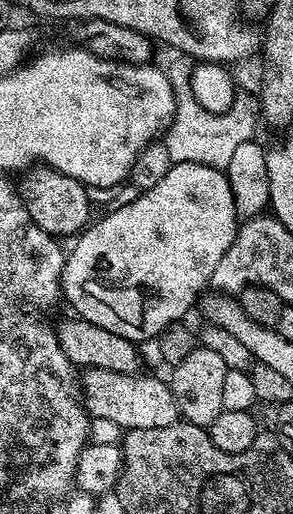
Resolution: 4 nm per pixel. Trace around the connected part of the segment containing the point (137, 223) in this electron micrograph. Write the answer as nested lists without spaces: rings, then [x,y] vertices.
[[[174,163],[158,183],[134,195],[135,197],[130,203],[125,203],[122,207],[107,212],[98,223],[97,220],[90,222],[89,226],[76,236],[74,243],[77,244],[71,249],[68,248],[65,256],[65,268],[61,274],[61,294],[64,302],[66,304],[69,302],[73,306],[72,314],[76,318],[85,319],[92,325],[107,329],[108,332],[117,333],[120,337],[125,337],[136,345],[140,345],[145,340],[156,340],[161,331],[167,329],[172,323],[182,322],[186,318],[184,315],[192,307],[194,310],[195,304],[202,298],[203,292],[212,284],[213,274],[219,265],[219,260],[223,258],[223,253],[227,253],[227,249],[231,249],[231,241],[235,241],[239,216],[235,197],[231,193],[228,174],[224,170],[211,168],[209,165]]]

